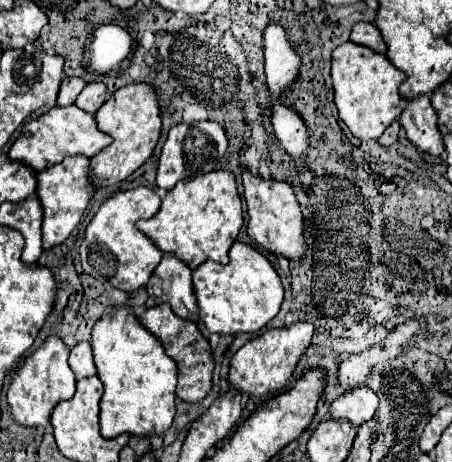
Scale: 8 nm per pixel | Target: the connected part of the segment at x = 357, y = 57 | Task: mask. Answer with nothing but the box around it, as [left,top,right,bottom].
[332,22,406,140]

